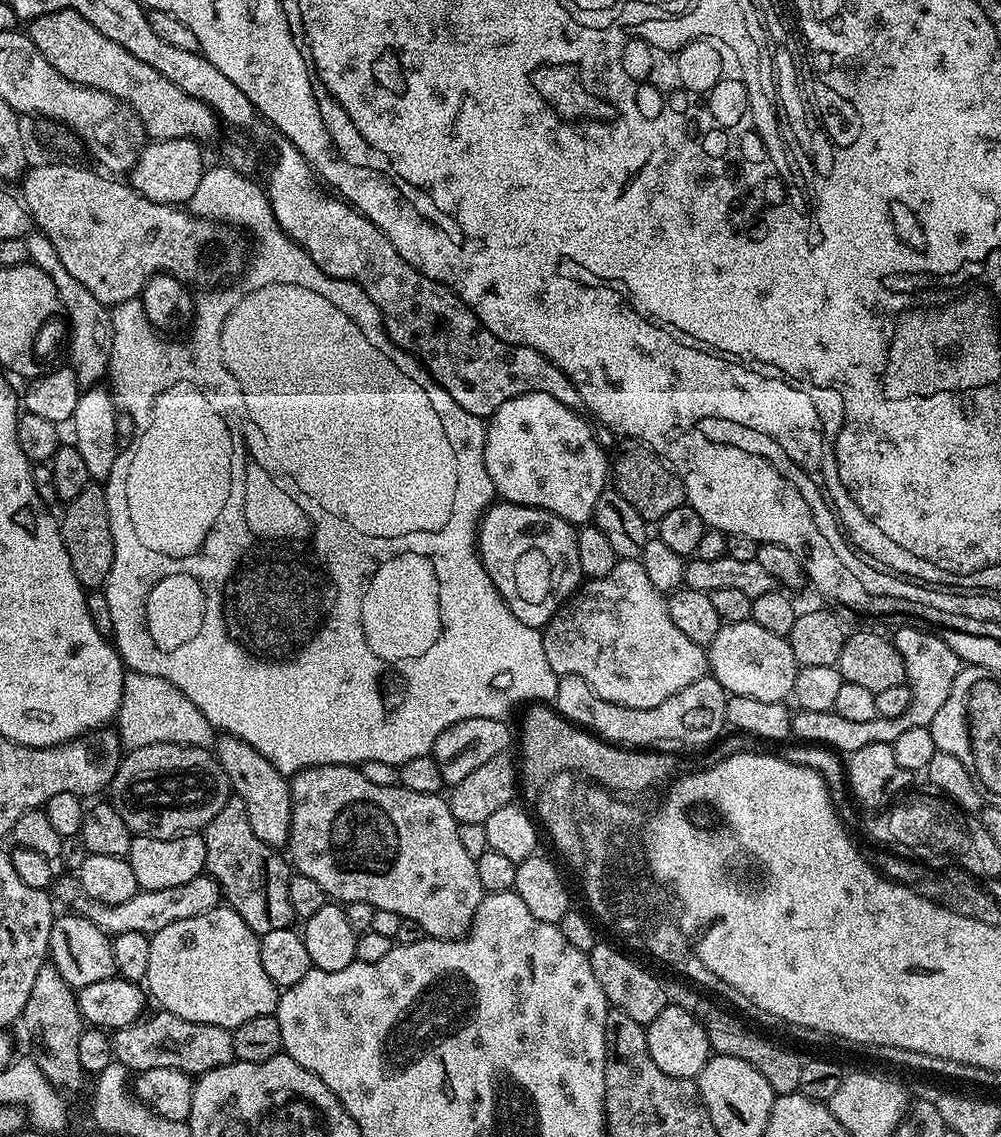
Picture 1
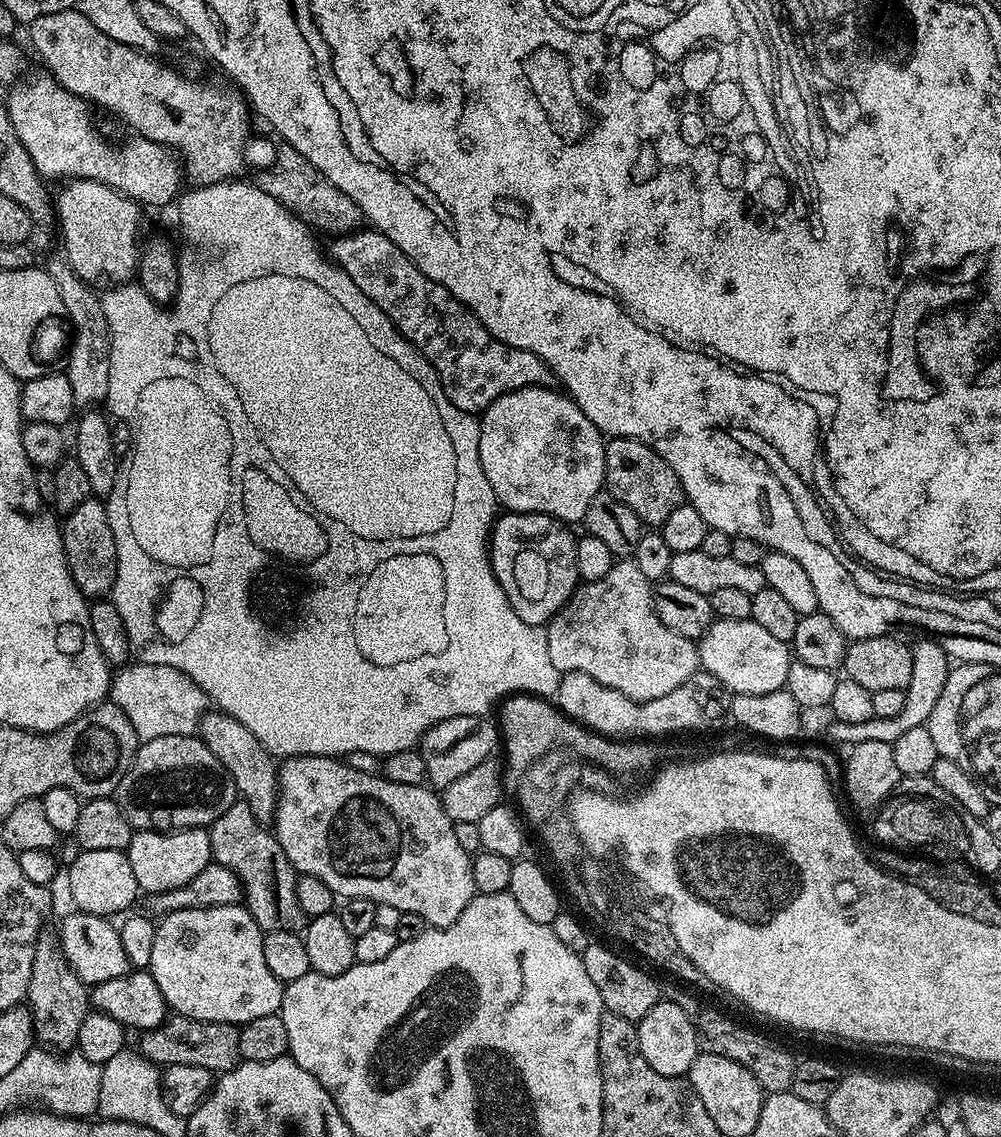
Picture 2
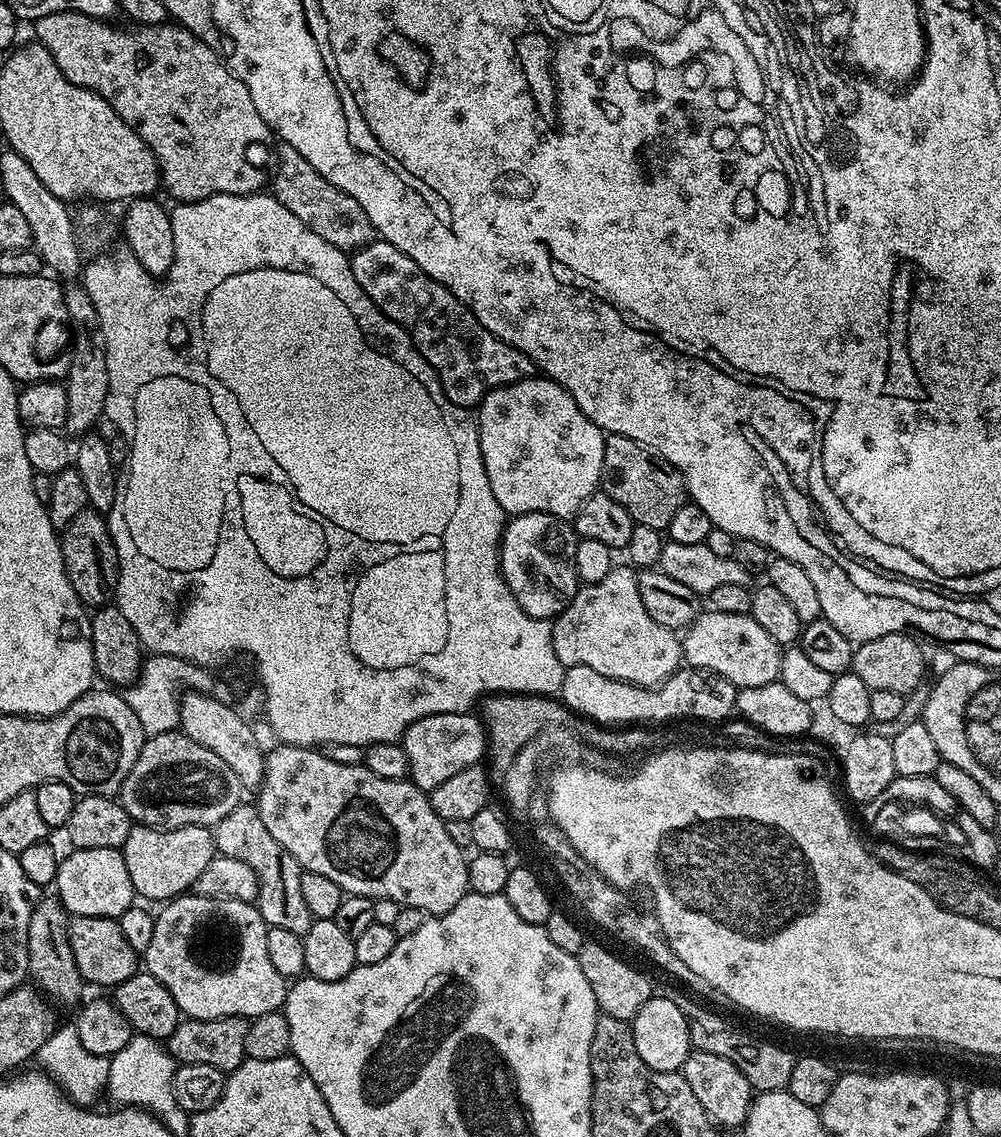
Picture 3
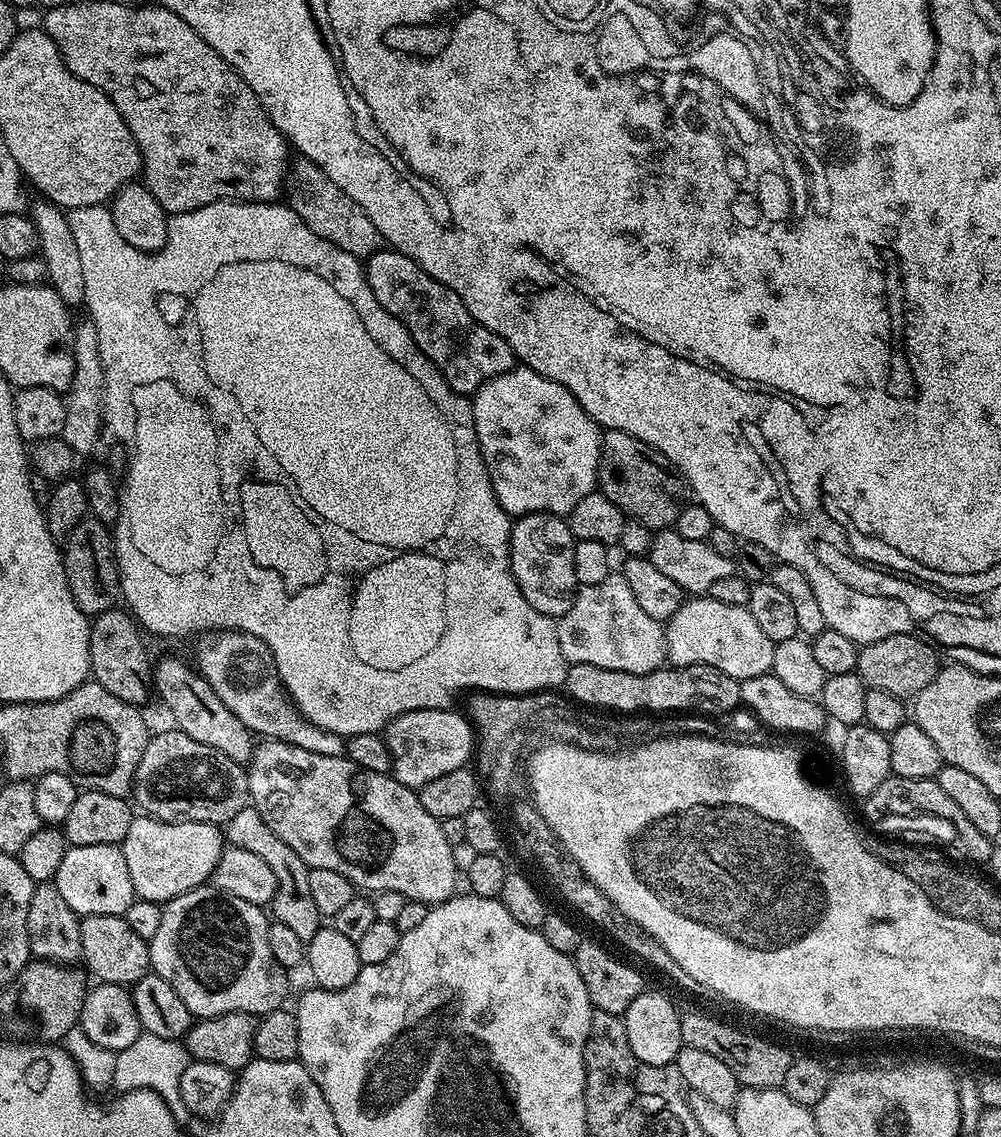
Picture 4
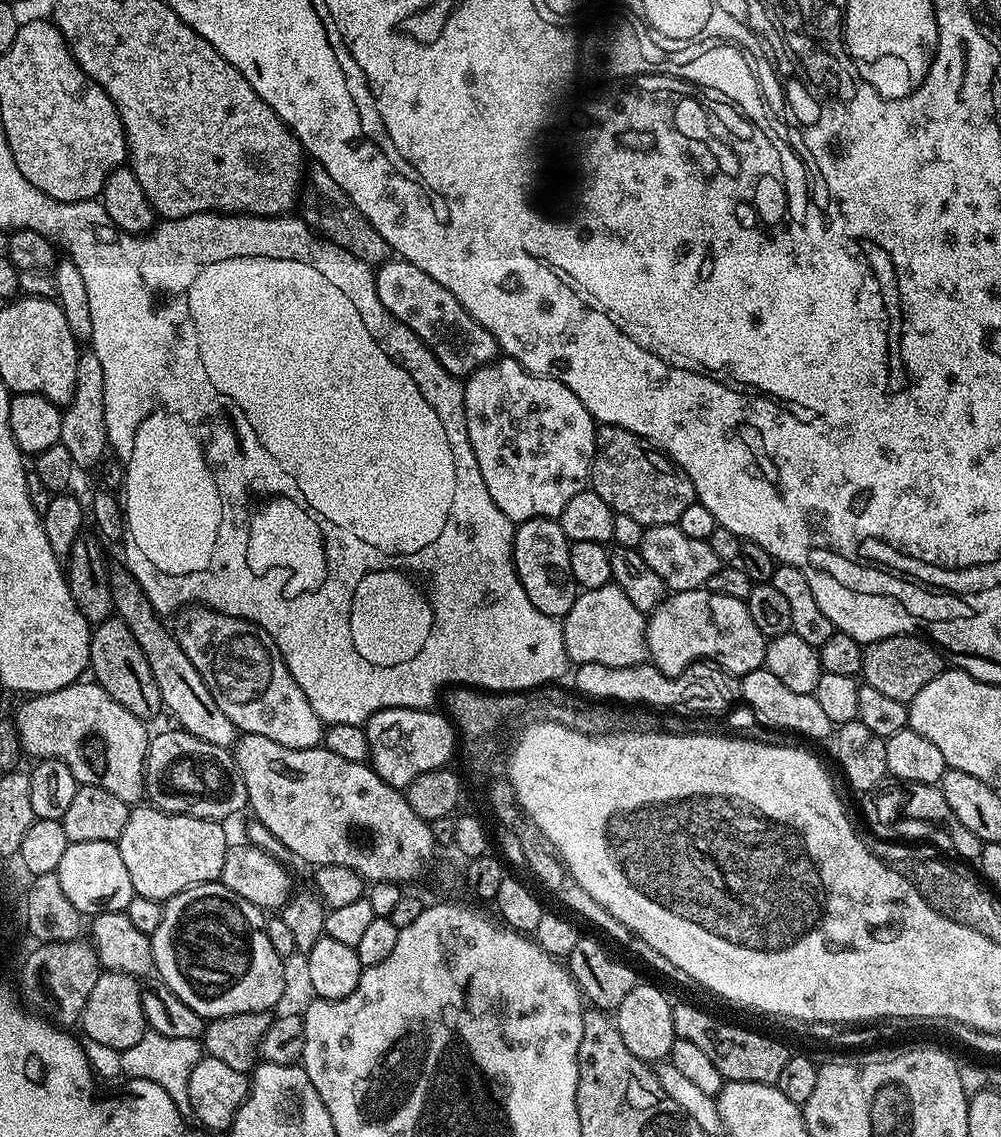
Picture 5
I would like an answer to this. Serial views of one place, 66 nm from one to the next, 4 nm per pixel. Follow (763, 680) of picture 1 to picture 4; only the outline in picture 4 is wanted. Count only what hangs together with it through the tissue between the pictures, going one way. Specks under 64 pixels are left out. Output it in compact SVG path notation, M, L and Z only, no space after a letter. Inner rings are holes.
M696 594L666 622L664 631L667 663L678 668L703 666L729 681L758 678L771 673L775 644L754 622L747 606L730 606L714 602L707 594ZM732 679L732 680L731 680Z

